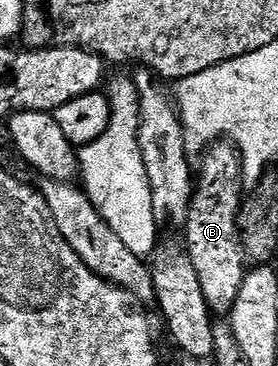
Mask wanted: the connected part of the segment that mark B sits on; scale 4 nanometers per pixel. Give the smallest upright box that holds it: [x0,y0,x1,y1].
[183,141,247,317]

